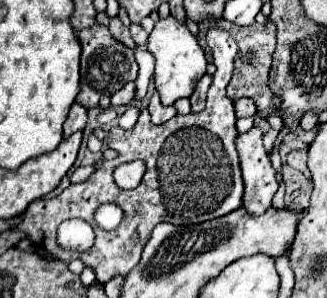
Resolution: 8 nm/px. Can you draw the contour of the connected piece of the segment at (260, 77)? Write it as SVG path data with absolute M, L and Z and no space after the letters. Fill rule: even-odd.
M220 19L217 21L217 27L225 29L239 45L239 53L235 57L233 79L226 88L227 96L231 97L233 101L241 99L241 97L253 99L257 109L259 109L257 117L261 117L261 119L267 119L269 115L279 115L281 99L277 95L273 95L273 91L269 89L269 71L271 71L271 59L273 59L273 51L275 51L275 25L271 21L267 21L267 25L253 23L251 27L239 27L239 25L233 25L225 19Z

